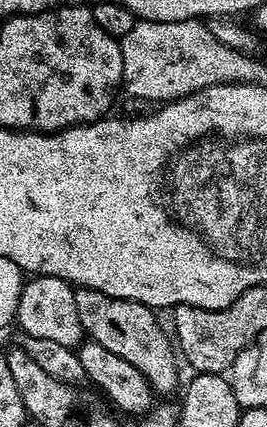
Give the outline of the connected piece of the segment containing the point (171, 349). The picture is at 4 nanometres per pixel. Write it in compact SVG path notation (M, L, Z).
M75 288L76 311L80 311L82 332L89 340L99 341L108 351L128 359L148 379L155 394L170 393L178 385L179 358L176 356L176 345L171 334L162 330L158 322L159 314L149 309L144 303L104 295L104 291Z

